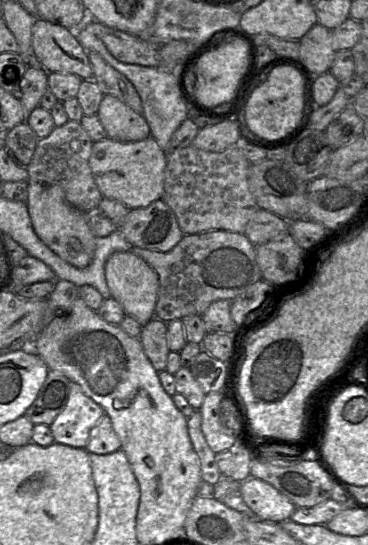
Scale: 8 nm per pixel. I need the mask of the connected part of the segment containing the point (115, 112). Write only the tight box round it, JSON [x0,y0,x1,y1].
[96,95,151,141]

